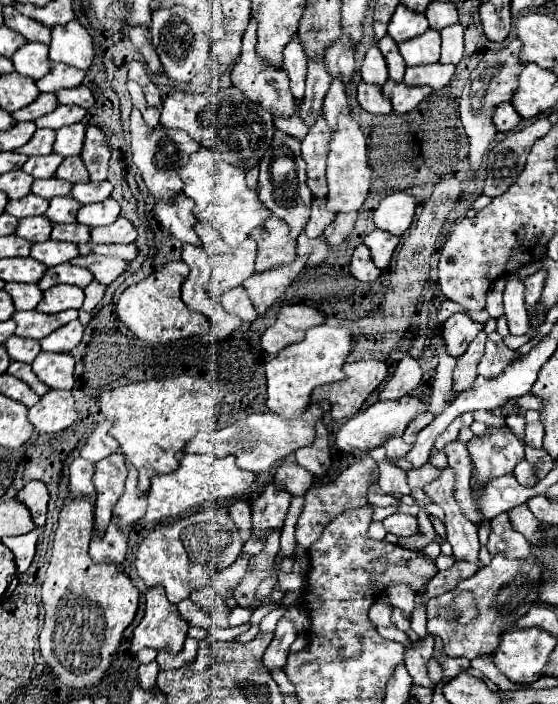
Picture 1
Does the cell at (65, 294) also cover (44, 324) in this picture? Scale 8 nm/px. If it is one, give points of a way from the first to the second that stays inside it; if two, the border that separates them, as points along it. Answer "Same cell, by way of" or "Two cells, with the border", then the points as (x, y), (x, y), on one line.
Two cells, with the border (36, 310), (46, 314), (57, 314), (61, 311), (66, 311), (67, 309), (78, 310)

